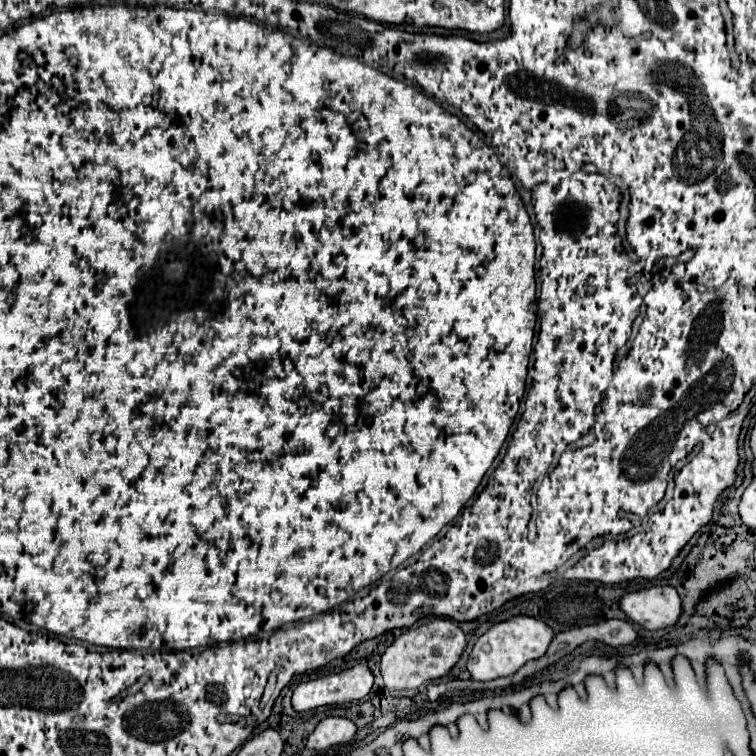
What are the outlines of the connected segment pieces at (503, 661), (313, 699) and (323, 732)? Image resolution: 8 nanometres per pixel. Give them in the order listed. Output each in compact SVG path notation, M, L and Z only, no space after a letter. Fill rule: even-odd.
M514 615L508 621L492 625L482 637L478 637L468 657L466 667L472 679L478 679L478 681L490 681L490 679L512 675L526 661L538 659L540 655L544 655L544 651L548 649L548 643L552 641L552 635L554 631L544 621L528 617L528 615Z
M356 665L340 673L300 683L294 689L292 705L296 711L308 711L322 705L358 701L370 693L372 683L374 675L368 665Z
M326 717L310 733L306 747L322 751L322 749L328 749L332 745L348 743L354 737L354 733L356 733L356 725L350 719L346 719L346 717Z

